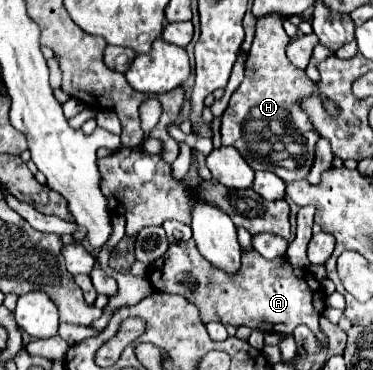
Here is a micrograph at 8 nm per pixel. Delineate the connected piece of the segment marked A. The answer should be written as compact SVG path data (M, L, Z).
M187 240L181 244L171 244L169 250L147 268L147 278L155 290L179 294L193 302L199 308L199 316L203 312L201 320L205 324L209 324L207 318L211 316L211 322L231 324L235 328L261 326L263 332L277 334L293 334L299 324L305 324L317 336L319 346L327 346L327 336L319 326L319 316L325 310L325 296L311 270L295 268L285 258L265 260L255 250L243 252L241 262L241 274L237 274L237 278L229 278L225 272L209 266L209 262L201 258L195 242Z

